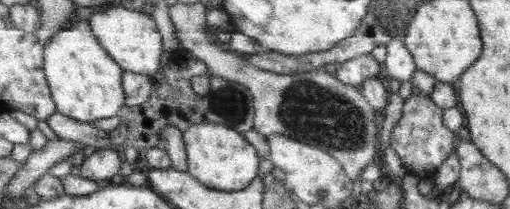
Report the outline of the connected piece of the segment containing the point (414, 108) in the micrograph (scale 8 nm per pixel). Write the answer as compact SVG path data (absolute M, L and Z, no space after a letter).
M428 94L411 95L404 102L403 117L395 127L391 145L399 154L406 173L418 175L421 179L435 177L438 169L450 159L457 149L457 133L445 123L445 109Z

